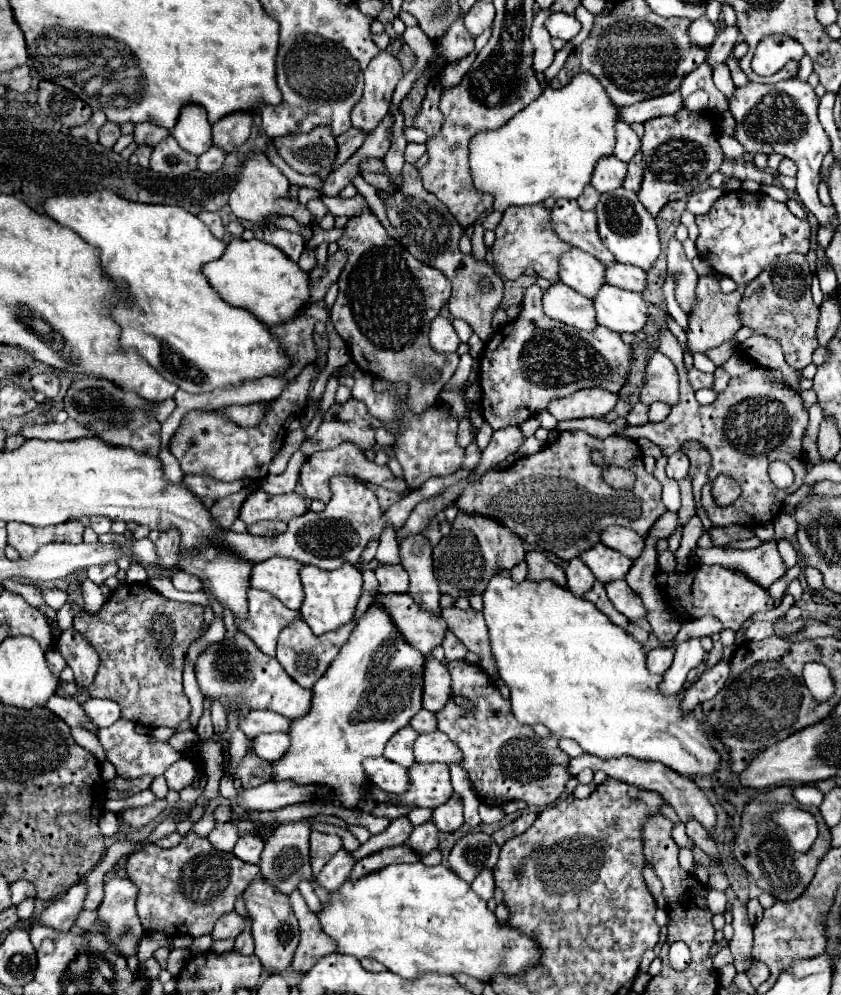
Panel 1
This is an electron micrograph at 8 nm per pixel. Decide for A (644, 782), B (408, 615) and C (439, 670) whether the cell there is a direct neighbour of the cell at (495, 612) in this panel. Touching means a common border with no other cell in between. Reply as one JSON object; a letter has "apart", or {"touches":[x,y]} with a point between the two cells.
{"A":{"touches":[639,759]},"B":"apart","C":"apart"}

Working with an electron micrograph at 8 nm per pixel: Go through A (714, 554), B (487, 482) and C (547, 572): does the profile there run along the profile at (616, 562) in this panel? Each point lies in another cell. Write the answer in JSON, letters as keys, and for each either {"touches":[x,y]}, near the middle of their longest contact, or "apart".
{"A":"apart","B":{"touches":[589,548]},"C":"apart"}

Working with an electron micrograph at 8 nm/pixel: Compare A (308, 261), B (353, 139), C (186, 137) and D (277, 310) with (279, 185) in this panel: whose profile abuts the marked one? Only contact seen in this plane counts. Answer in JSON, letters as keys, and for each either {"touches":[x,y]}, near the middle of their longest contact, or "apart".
{"A":{"touches":[300,255]},"B":"apart","C":"apart","D":{"touches":[281,250]}}

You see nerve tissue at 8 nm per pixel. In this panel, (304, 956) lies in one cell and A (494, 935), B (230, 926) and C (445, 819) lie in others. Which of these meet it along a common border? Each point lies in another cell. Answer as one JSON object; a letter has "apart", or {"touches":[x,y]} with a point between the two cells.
{"A":{"touches":[326,934]},"B":"apart","C":"apart"}

